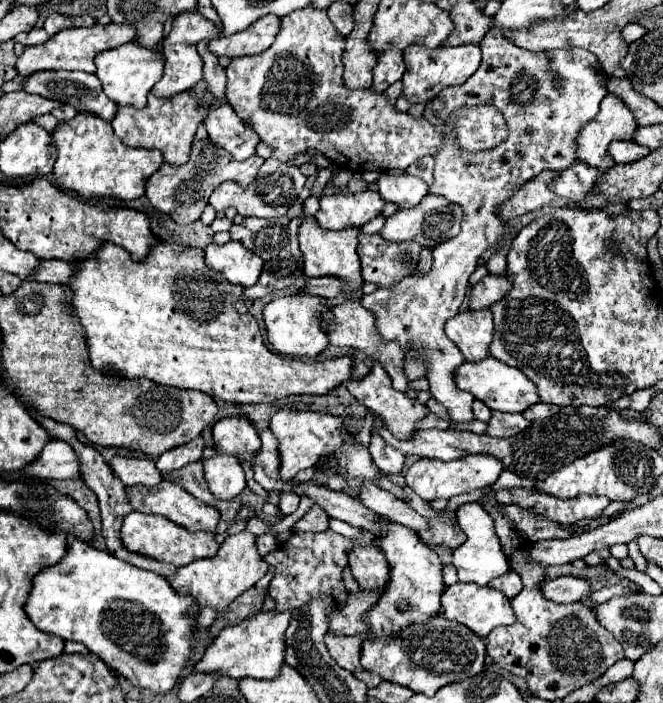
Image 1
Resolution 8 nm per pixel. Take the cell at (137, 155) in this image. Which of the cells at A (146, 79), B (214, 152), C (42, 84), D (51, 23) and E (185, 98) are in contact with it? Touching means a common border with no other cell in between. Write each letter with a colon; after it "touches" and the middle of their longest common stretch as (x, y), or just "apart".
A: apart
B: touches (149, 177)
C: touches (95, 115)
D: apart
E: touches (133, 146)

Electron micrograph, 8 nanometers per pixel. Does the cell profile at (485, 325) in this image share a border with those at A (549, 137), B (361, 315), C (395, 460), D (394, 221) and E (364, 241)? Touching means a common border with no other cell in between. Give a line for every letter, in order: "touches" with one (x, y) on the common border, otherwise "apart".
A: touches (451, 339)
B: apart
C: apart
D: apart
E: apart

